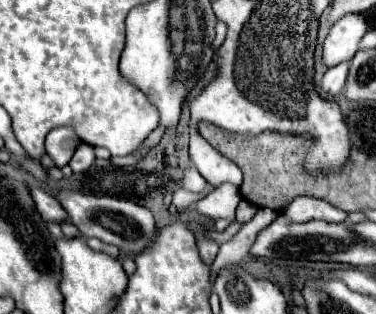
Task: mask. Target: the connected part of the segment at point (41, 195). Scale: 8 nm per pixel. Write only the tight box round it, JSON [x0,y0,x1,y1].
[30,186,68,222]

